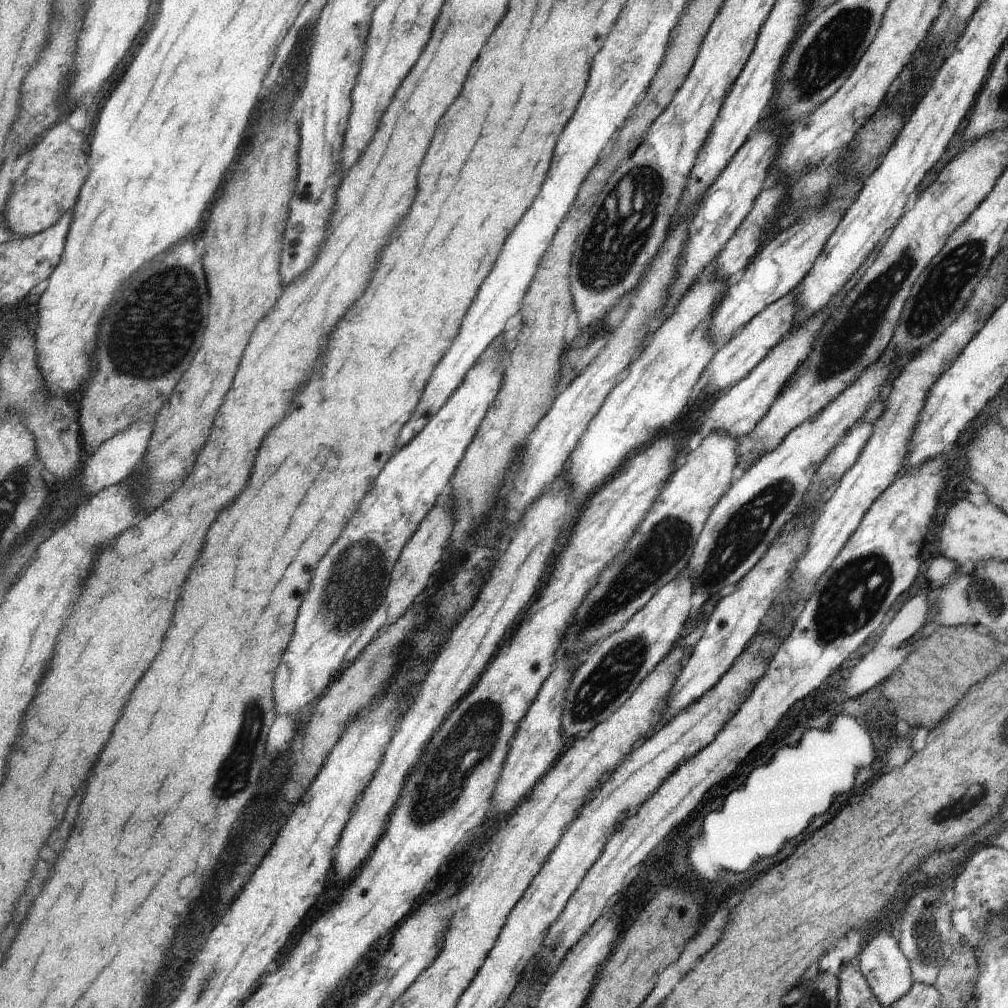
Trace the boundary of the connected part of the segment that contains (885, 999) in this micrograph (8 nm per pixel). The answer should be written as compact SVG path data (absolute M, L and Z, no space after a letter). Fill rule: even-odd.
M883 930L875 932L865 942L865 946L857 954L857 958L859 958L858 970L881 1007L890 1007L893 1002L900 1000L911 988L913 981L908 961L889 932L883 932Z

